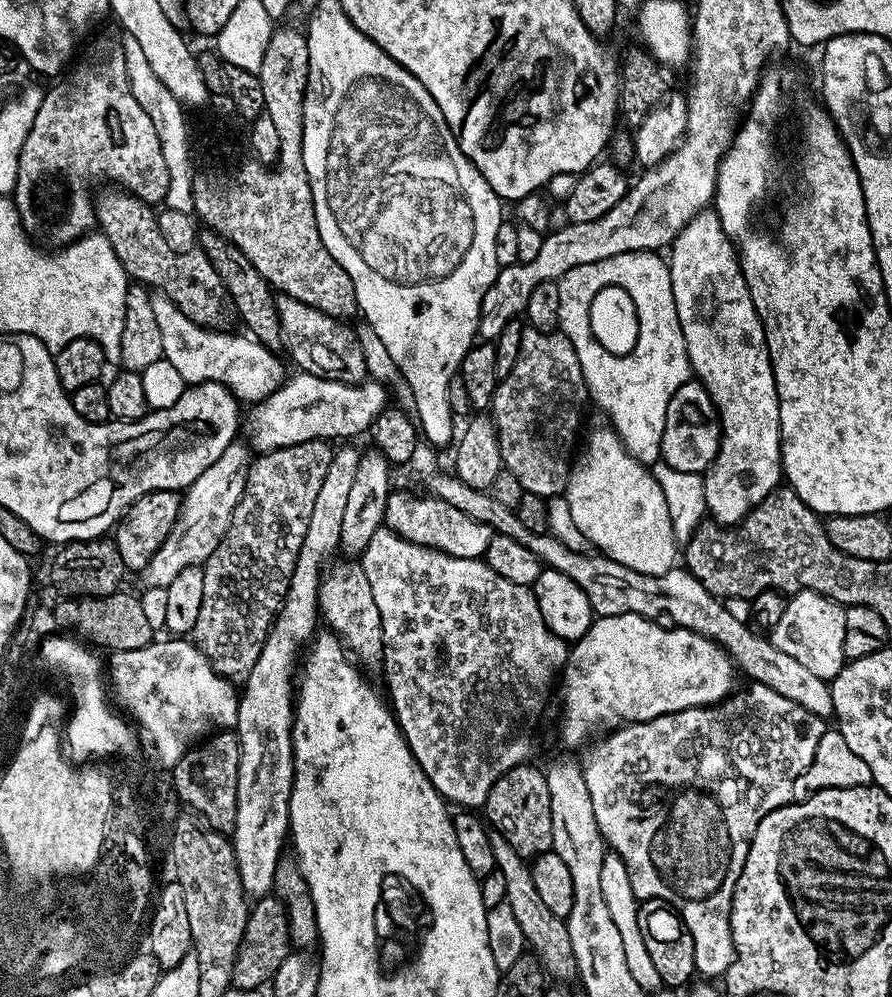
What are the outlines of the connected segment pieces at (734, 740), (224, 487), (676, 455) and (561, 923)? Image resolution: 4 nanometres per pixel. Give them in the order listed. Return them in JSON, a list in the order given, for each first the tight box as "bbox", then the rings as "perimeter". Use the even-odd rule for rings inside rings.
[{"bbox":[583,682,826,978],"perimeter":[[[755,682],[744,688],[733,691],[731,695],[720,701],[719,704],[710,704],[698,708],[687,708],[681,712],[671,712],[641,724],[624,724],[609,731],[608,737],[601,744],[592,748],[588,761],[583,761],[586,790],[590,790],[590,806],[594,806],[594,818],[598,822],[598,830],[604,836],[604,843],[609,849],[626,862],[626,870],[630,874],[630,886],[634,886],[637,901],[666,900],[679,912],[688,932],[694,938],[694,962],[696,971],[704,978],[723,977],[724,971],[734,960],[734,938],[730,934],[730,910],[738,878],[742,874],[742,866],[746,862],[746,854],[750,850],[750,842],[754,838],[754,830],[758,830],[758,822],[767,812],[781,808],[784,804],[793,803],[794,782],[796,777],[806,771],[814,758],[814,750],[826,731],[826,724],[821,717],[810,714],[798,702],[790,702],[790,698],[782,698],[778,690],[770,686],[762,686]]]},{"bbox":[142,440,252,588],"perimeter":[[[240,440],[233,441],[219,456],[218,461],[212,463],[194,480],[188,489],[185,489],[181,497],[179,516],[175,520],[174,526],[170,530],[170,534],[166,536],[166,541],[162,542],[162,546],[158,546],[158,550],[154,554],[154,558],[150,558],[150,562],[144,568],[142,573],[142,582],[144,588],[168,588],[170,582],[174,582],[174,578],[178,578],[178,574],[182,574],[182,570],[187,568],[195,568],[203,565],[205,560],[210,558],[210,554],[214,554],[218,544],[225,536],[226,530],[233,518],[233,510],[237,508],[238,502],[245,490],[246,478],[251,468],[252,452],[251,449]]]},{"bbox":[660,378,720,473],"perimeter":[[[689,378],[685,384],[678,386],[676,393],[670,398],[666,406],[666,426],[662,430],[662,442],[660,443],[660,460],[668,463],[667,466],[674,472],[698,472],[705,473],[714,462],[714,458],[720,449],[720,416],[712,404],[710,394],[703,384],[695,378]]]},{"bbox":[490,831,578,981],"perimeter":[[[490,831],[490,846],[494,846],[496,868],[502,870],[502,874],[506,877],[506,902],[510,906],[510,910],[514,910],[514,915],[518,917],[527,947],[540,957],[540,964],[545,973],[551,979],[552,976],[556,979],[553,981],[575,981],[578,971],[574,958],[574,946],[570,946],[570,930],[565,917],[550,914],[549,908],[542,903],[538,890],[534,890],[529,861],[525,857],[519,856],[514,850],[514,846],[510,846],[510,842],[506,842],[506,838],[502,838],[500,832]]]}]

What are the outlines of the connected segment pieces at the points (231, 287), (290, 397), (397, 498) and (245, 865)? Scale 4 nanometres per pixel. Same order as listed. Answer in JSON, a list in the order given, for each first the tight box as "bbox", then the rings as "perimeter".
[{"bbox":[198,230,282,350],"perimeter":[[[211,230],[201,231],[198,236],[198,246],[204,251],[206,258],[214,262],[214,270],[222,278],[222,286],[232,300],[239,323],[242,322],[249,328],[245,329],[259,344],[273,350],[279,349],[282,344],[280,319],[272,285],[266,282],[266,278],[262,278],[262,274],[258,274],[258,270],[254,270],[250,258],[246,258],[246,254],[242,254],[242,250],[234,246],[234,242],[222,238],[222,234]]]},{"bbox":[246,371,389,453],"perimeter":[[[297,371],[296,376],[289,375],[284,383],[271,392],[265,400],[251,405],[252,413],[247,413],[246,420],[252,423],[251,447],[257,453],[273,452],[286,446],[294,446],[311,440],[326,440],[329,442],[344,442],[347,436],[360,436],[371,429],[374,418],[389,403],[389,389],[383,383],[377,383],[368,378],[362,384],[343,384],[315,376],[313,372]]]},{"bbox":[384,491,494,558],"perimeter":[[[396,491],[389,493],[384,515],[385,525],[404,540],[436,548],[454,558],[462,558],[464,548],[481,548],[483,551],[488,549],[494,535],[490,525],[474,522],[474,518],[462,514],[462,510],[450,506],[450,502],[442,502],[431,494],[424,496],[408,496]]]},{"bbox":[230,446,362,898],"perimeter":[[[348,446],[337,447],[332,453],[330,467],[326,469],[326,478],[322,478],[322,486],[318,489],[318,499],[314,501],[314,510],[310,514],[310,526],[306,526],[306,538],[302,538],[302,550],[296,559],[294,574],[288,579],[288,592],[284,595],[284,603],[276,613],[276,619],[272,621],[272,629],[268,632],[266,642],[262,646],[262,654],[258,654],[258,662],[254,662],[254,670],[250,670],[250,674],[242,681],[244,692],[242,688],[239,693],[237,722],[234,727],[236,739],[240,742],[238,810],[236,811],[236,825],[230,834],[230,839],[232,850],[236,855],[236,865],[244,887],[244,895],[249,898],[267,896],[273,891],[276,883],[276,869],[282,863],[280,850],[283,846],[285,848],[286,837],[290,832],[288,811],[294,778],[294,757],[292,756],[294,677],[298,672],[300,644],[307,645],[317,631],[316,618],[318,622],[319,588],[322,577],[320,567],[325,563],[324,568],[329,563],[328,558],[340,548],[342,517],[346,511],[346,501],[350,495],[350,489],[352,489],[358,471],[358,462],[362,455],[361,449],[344,447]]]}]

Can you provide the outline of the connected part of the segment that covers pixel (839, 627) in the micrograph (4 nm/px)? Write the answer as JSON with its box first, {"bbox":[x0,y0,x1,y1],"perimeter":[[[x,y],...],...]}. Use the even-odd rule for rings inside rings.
{"bbox":[770,591,846,678],"perimeter":[[[799,591],[787,597],[782,619],[770,634],[770,639],[782,654],[802,662],[806,670],[825,678],[836,676],[845,666],[842,641],[846,639],[845,605],[817,592]]]}

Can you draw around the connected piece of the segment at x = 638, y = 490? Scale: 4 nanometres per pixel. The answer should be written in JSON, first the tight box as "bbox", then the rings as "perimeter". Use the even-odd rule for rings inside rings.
{"bbox":[562,428,678,576],"perimeter":[[[596,428],[585,444],[583,441],[568,475],[568,487],[562,493],[568,499],[574,526],[586,534],[597,553],[651,576],[666,574],[678,560],[678,541],[674,538],[664,485],[652,477],[652,471],[625,450],[615,428]]]}

